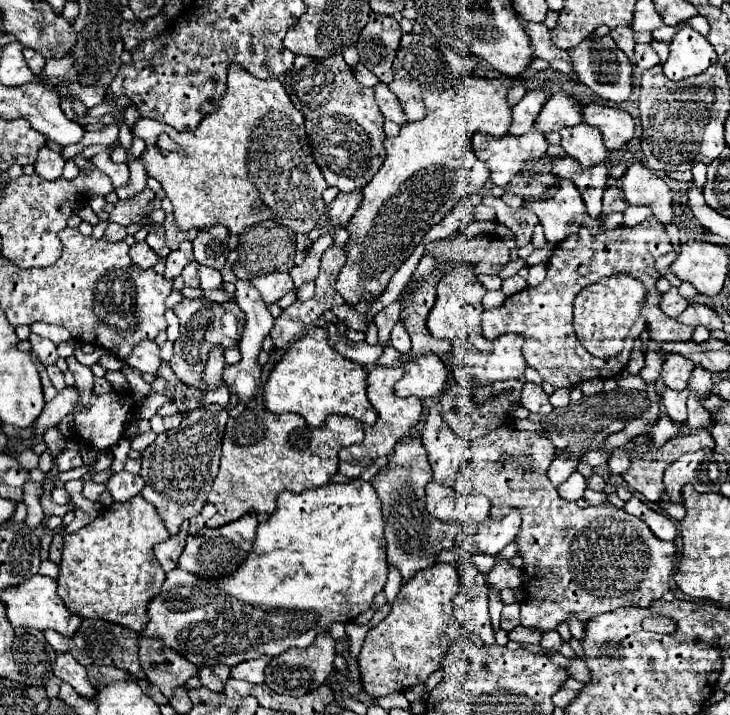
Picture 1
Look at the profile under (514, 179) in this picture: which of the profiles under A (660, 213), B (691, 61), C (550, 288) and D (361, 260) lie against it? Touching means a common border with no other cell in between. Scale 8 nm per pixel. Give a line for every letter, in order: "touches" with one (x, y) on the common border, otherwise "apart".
A: apart
B: apart
C: apart
D: touches (483, 132)

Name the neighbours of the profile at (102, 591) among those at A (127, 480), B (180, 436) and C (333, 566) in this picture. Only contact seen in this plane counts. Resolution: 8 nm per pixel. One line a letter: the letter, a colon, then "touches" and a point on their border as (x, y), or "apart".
A: touches (128, 500)
B: touches (157, 512)
C: touches (151, 601)

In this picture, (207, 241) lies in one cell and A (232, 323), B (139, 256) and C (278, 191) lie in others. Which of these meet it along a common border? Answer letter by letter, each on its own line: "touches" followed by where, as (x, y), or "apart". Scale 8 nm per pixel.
A: apart
B: apart
C: touches (215, 225)

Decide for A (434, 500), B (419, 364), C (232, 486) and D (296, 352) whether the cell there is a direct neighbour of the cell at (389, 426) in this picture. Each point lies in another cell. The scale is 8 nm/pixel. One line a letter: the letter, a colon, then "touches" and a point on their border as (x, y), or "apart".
A: apart
B: touches (402, 396)
C: touches (351, 444)
D: touches (370, 402)

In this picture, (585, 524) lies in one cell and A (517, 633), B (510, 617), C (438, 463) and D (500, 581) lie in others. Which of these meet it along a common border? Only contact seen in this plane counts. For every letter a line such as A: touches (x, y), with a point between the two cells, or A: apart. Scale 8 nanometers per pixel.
A: touches (531, 627)
B: touches (519, 614)
C: touches (466, 458)
D: touches (523, 577)

